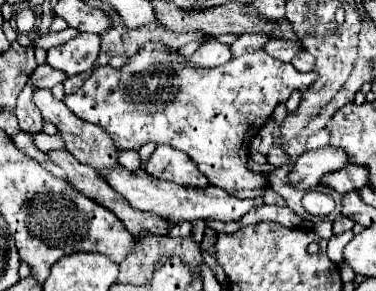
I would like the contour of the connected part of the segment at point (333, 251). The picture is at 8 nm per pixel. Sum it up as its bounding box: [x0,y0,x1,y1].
[327,230,353,264]

